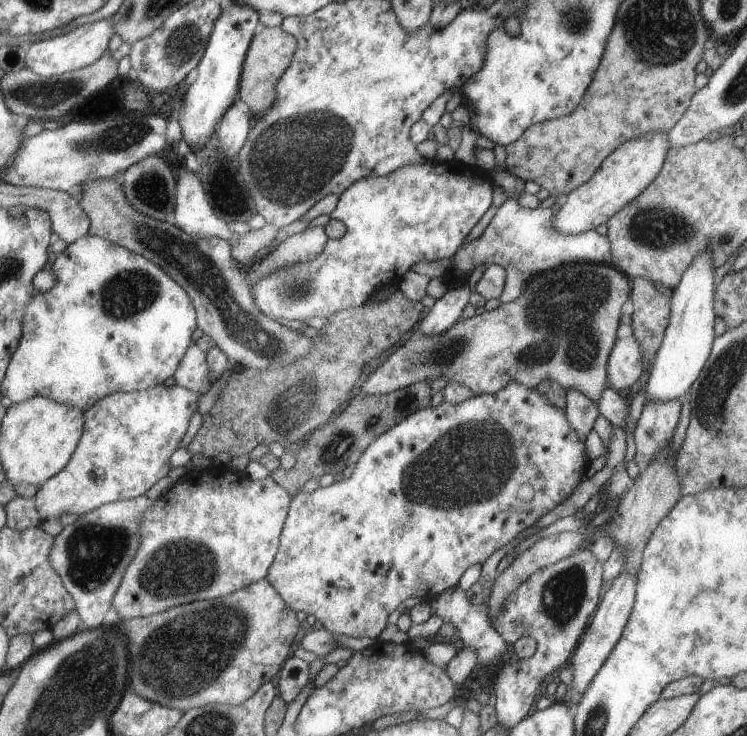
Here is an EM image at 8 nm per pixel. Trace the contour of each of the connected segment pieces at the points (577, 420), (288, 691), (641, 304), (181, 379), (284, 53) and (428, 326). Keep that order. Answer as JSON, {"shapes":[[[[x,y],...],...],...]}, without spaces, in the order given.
{"shapes":[[[[570,388],[567,391],[565,411],[572,430],[576,430],[580,434],[580,440],[586,440],[586,436],[590,434],[590,430],[593,429],[594,422],[598,418],[598,406],[578,390]]],[[[288,658],[283,669],[280,670],[280,678],[275,680],[276,686],[279,688],[279,695],[288,702],[295,696],[298,696],[306,684],[310,680],[309,663],[298,658]]],[[[636,277],[634,282],[631,294],[634,306],[631,328],[643,350],[642,363],[648,366],[648,361],[654,358],[668,328],[671,302],[649,280]]],[[[193,342],[176,370],[174,380],[176,385],[194,390],[198,394],[206,394],[210,390],[210,386],[220,376],[211,372],[204,351],[196,342]]],[[[264,27],[254,37],[247,50],[246,60],[243,62],[243,72],[239,80],[239,96],[249,107],[251,114],[266,114],[272,104],[276,102],[276,84],[284,76],[284,72],[291,65],[298,48],[298,40],[281,28]]],[[[468,284],[448,289],[442,298],[437,299],[434,306],[429,308],[428,316],[420,322],[417,332],[424,336],[443,336],[446,330],[459,322],[470,296]]]]}

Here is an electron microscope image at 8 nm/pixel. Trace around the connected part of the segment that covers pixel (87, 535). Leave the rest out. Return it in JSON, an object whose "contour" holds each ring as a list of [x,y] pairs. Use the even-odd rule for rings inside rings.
{"contour":[[[140,495],[104,504],[78,516],[78,520],[64,526],[62,532],[55,535],[50,562],[75,599],[76,612],[80,616],[77,632],[101,626],[106,612],[114,605],[120,582],[140,546],[140,520],[144,518],[144,512],[152,506],[152,502],[154,500],[148,496]]]}

